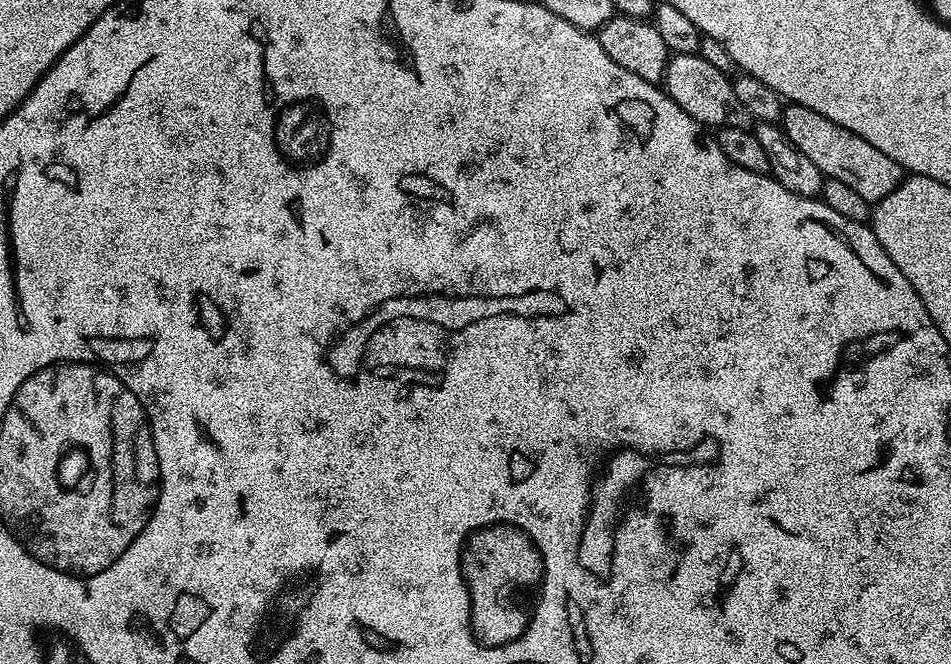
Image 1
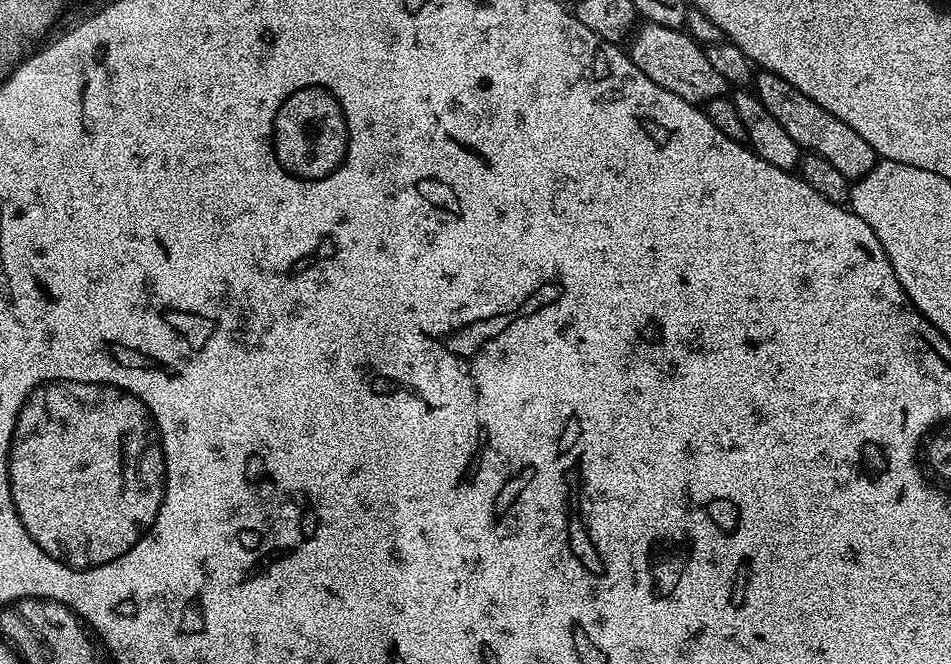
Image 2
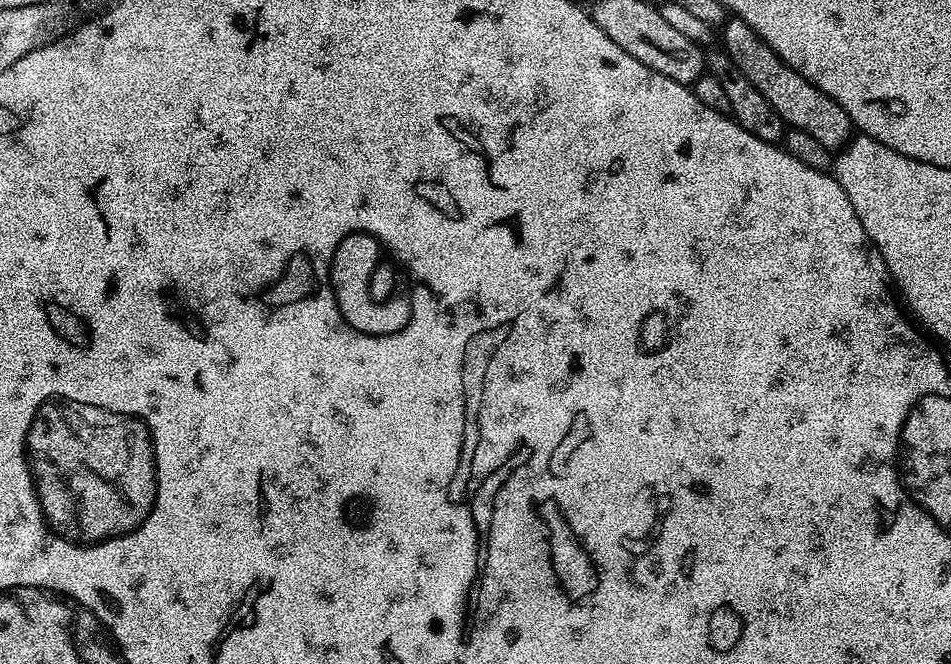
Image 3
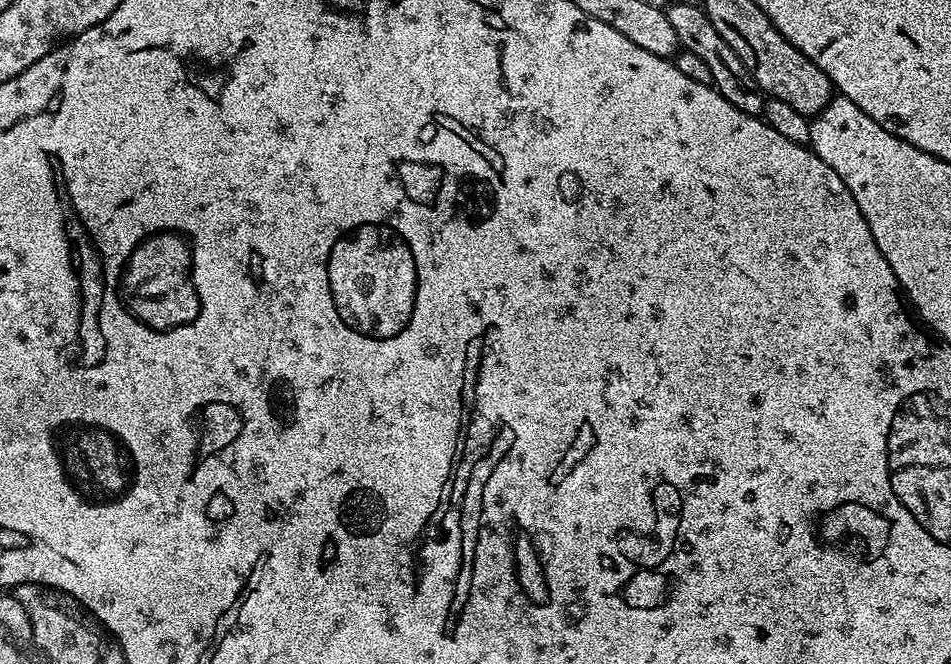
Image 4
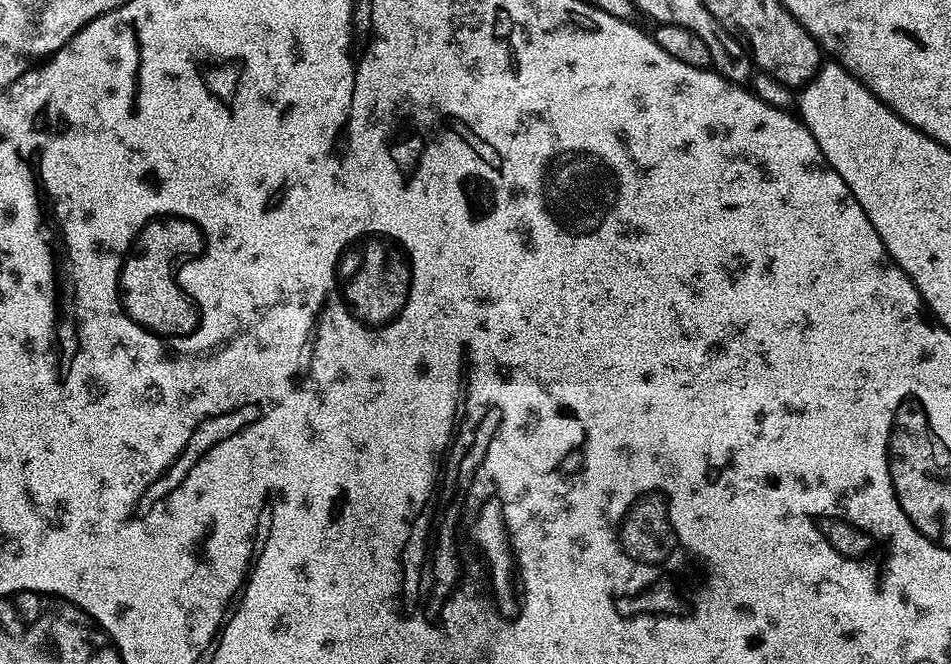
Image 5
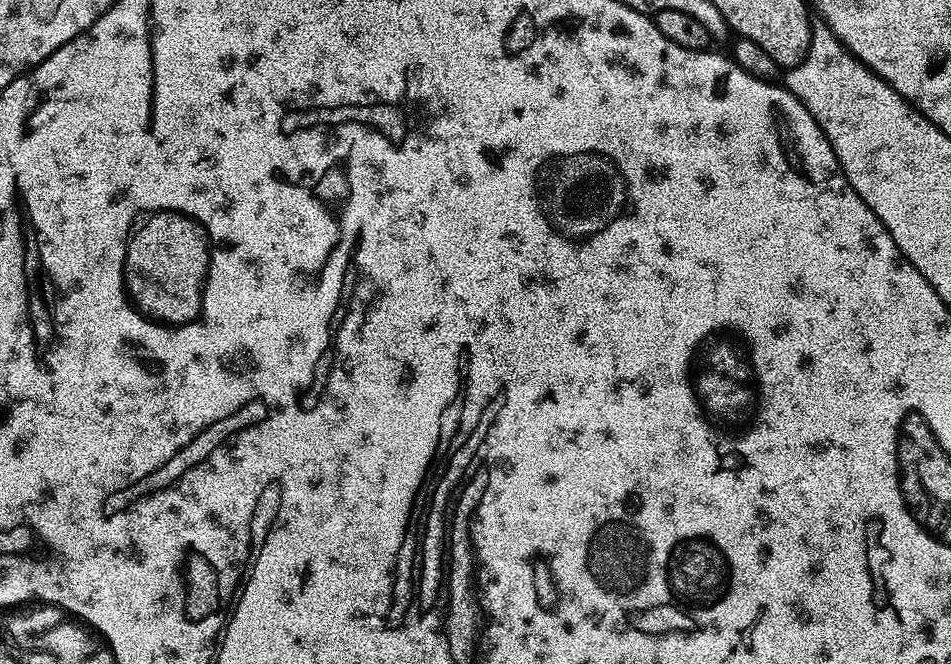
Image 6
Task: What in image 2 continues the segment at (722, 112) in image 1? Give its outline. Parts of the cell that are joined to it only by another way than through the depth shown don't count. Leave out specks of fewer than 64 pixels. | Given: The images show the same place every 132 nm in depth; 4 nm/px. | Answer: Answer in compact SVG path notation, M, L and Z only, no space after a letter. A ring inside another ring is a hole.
M644 22L635 29L631 44L630 55L634 66L638 66L650 82L670 90L670 94L678 94L678 98L697 106L707 105L708 101L725 95L726 83L722 75L710 66L705 49L687 31Z

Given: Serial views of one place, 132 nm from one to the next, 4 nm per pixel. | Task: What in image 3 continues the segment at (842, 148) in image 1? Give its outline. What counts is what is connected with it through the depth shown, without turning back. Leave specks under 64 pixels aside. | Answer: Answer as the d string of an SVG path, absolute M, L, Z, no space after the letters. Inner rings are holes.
M725 19L722 31L723 51L727 52L734 66L738 66L738 70L742 70L746 78L750 78L754 90L763 94L766 102L770 102L770 106L778 110L789 129L797 128L810 134L810 138L822 142L822 146L829 150L839 150L848 143L854 132L852 120L846 114L846 110L842 110L842 106L838 106L838 102L830 98L830 94L818 90L818 86L802 78L802 74L798 74L789 64L782 62L782 58L778 58L778 54L774 54L774 50L770 50L770 46L766 46L766 42L762 42L762 38L758 38L758 34L750 30L750 26L746 26L744 20Z

